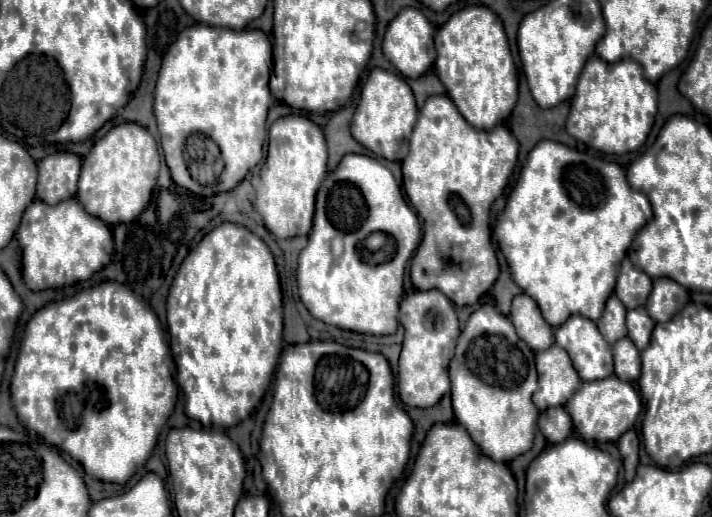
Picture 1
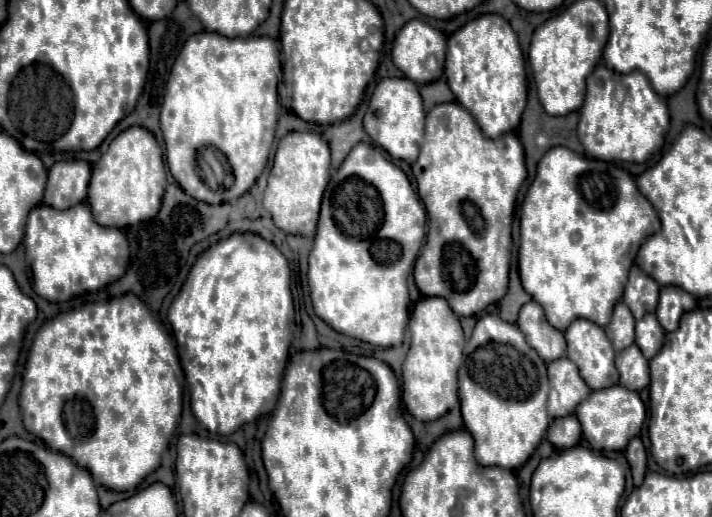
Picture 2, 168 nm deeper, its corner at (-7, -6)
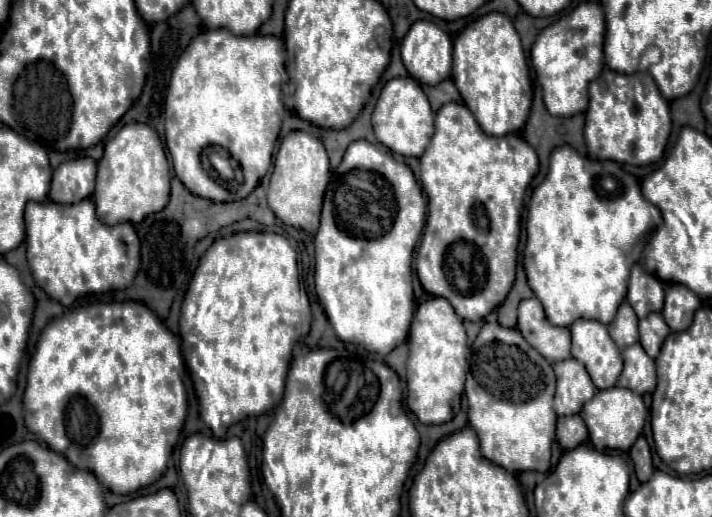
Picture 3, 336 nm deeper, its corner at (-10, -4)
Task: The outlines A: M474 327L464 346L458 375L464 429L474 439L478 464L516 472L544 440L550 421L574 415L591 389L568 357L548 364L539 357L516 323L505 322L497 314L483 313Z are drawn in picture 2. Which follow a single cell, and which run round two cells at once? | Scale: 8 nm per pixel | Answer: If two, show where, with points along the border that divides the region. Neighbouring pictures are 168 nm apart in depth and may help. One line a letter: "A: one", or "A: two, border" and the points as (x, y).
A: two, border (547, 364), (546, 372), (549, 391), (546, 410), (551, 419)

